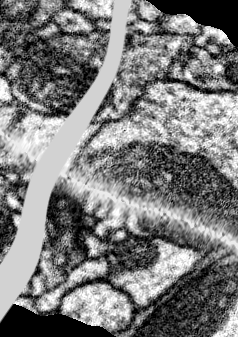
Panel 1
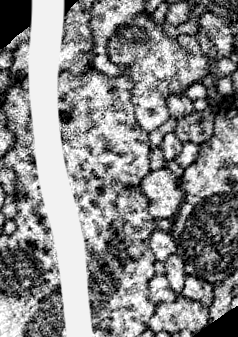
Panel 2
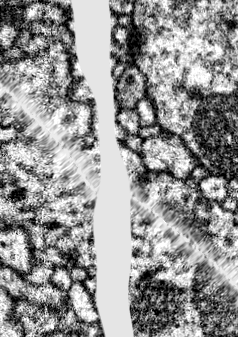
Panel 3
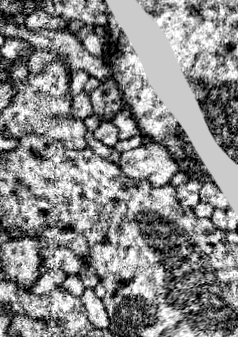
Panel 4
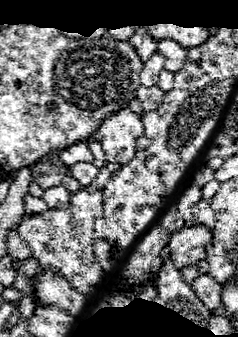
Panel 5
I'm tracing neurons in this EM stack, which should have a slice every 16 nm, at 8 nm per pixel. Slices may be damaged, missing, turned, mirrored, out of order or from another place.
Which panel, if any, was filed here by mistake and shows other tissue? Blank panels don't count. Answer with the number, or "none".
1

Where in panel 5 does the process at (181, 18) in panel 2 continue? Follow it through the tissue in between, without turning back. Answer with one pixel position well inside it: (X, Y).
(5, 273)

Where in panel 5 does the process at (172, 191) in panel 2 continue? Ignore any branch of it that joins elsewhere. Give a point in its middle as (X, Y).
(117, 134)

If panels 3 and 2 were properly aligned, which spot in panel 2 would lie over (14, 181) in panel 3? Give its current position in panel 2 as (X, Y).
(73, 105)

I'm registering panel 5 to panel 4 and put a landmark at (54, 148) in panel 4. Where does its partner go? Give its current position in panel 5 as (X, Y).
(104, 230)

